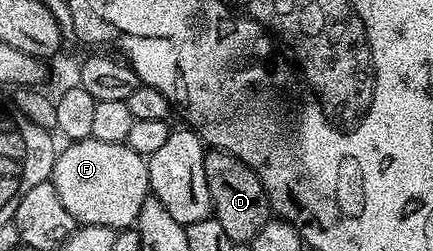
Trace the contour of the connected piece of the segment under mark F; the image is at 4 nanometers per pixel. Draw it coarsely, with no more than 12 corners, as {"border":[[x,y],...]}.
{"border":[[91,137],[57,151],[68,216],[115,232],[151,197],[147,159]]}

